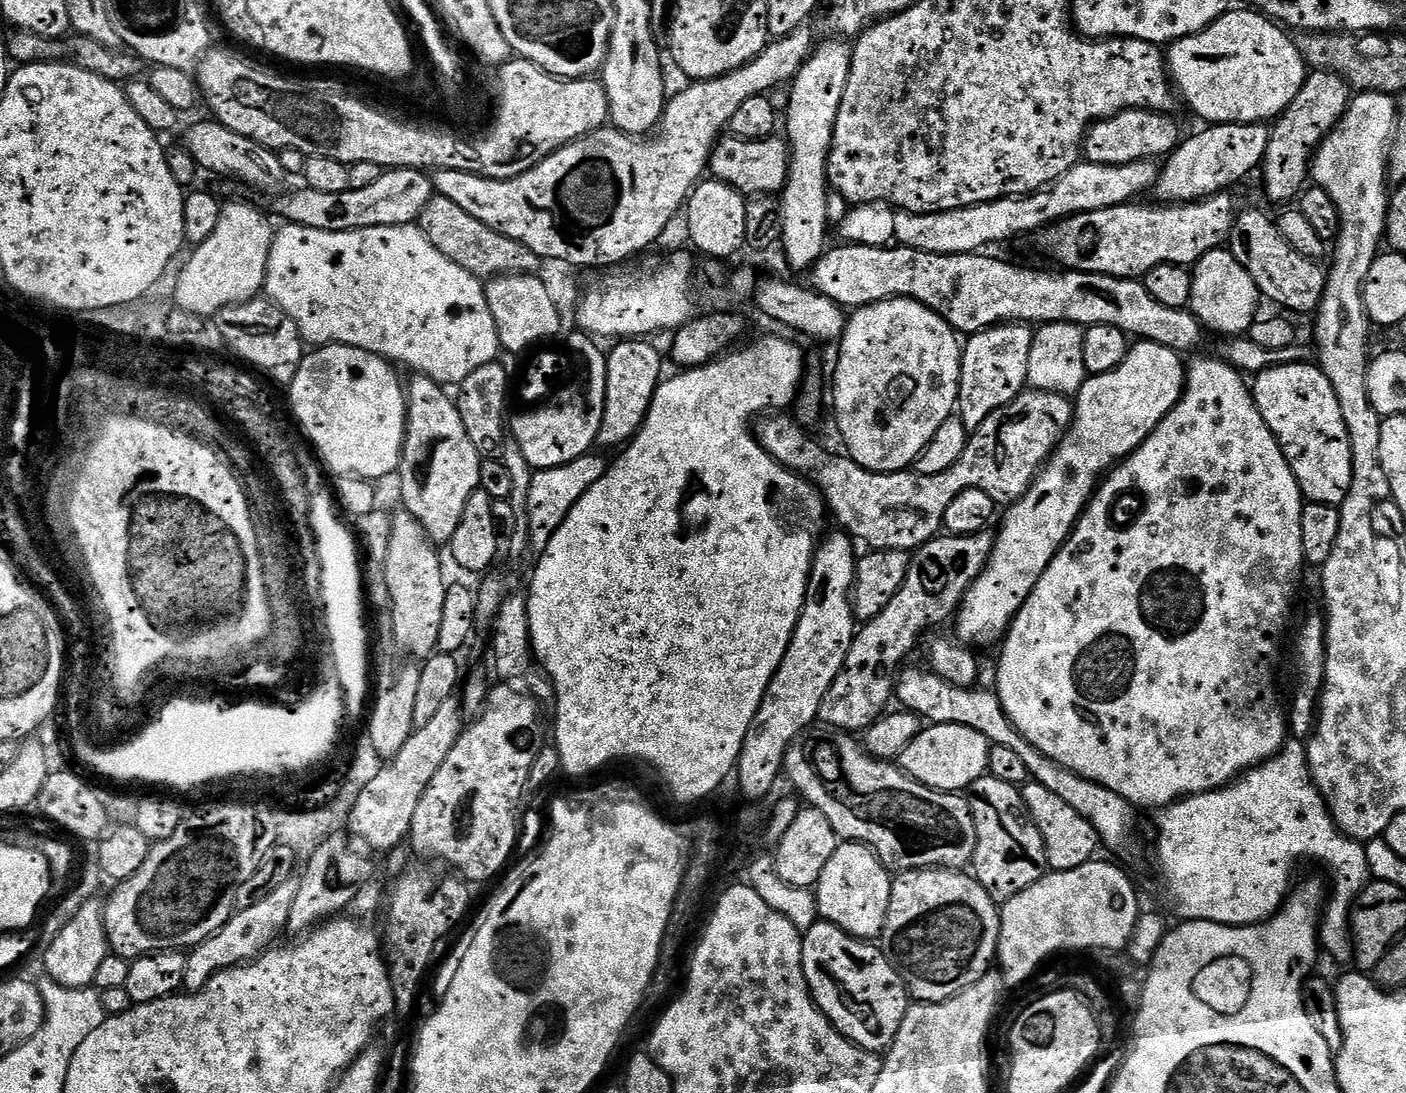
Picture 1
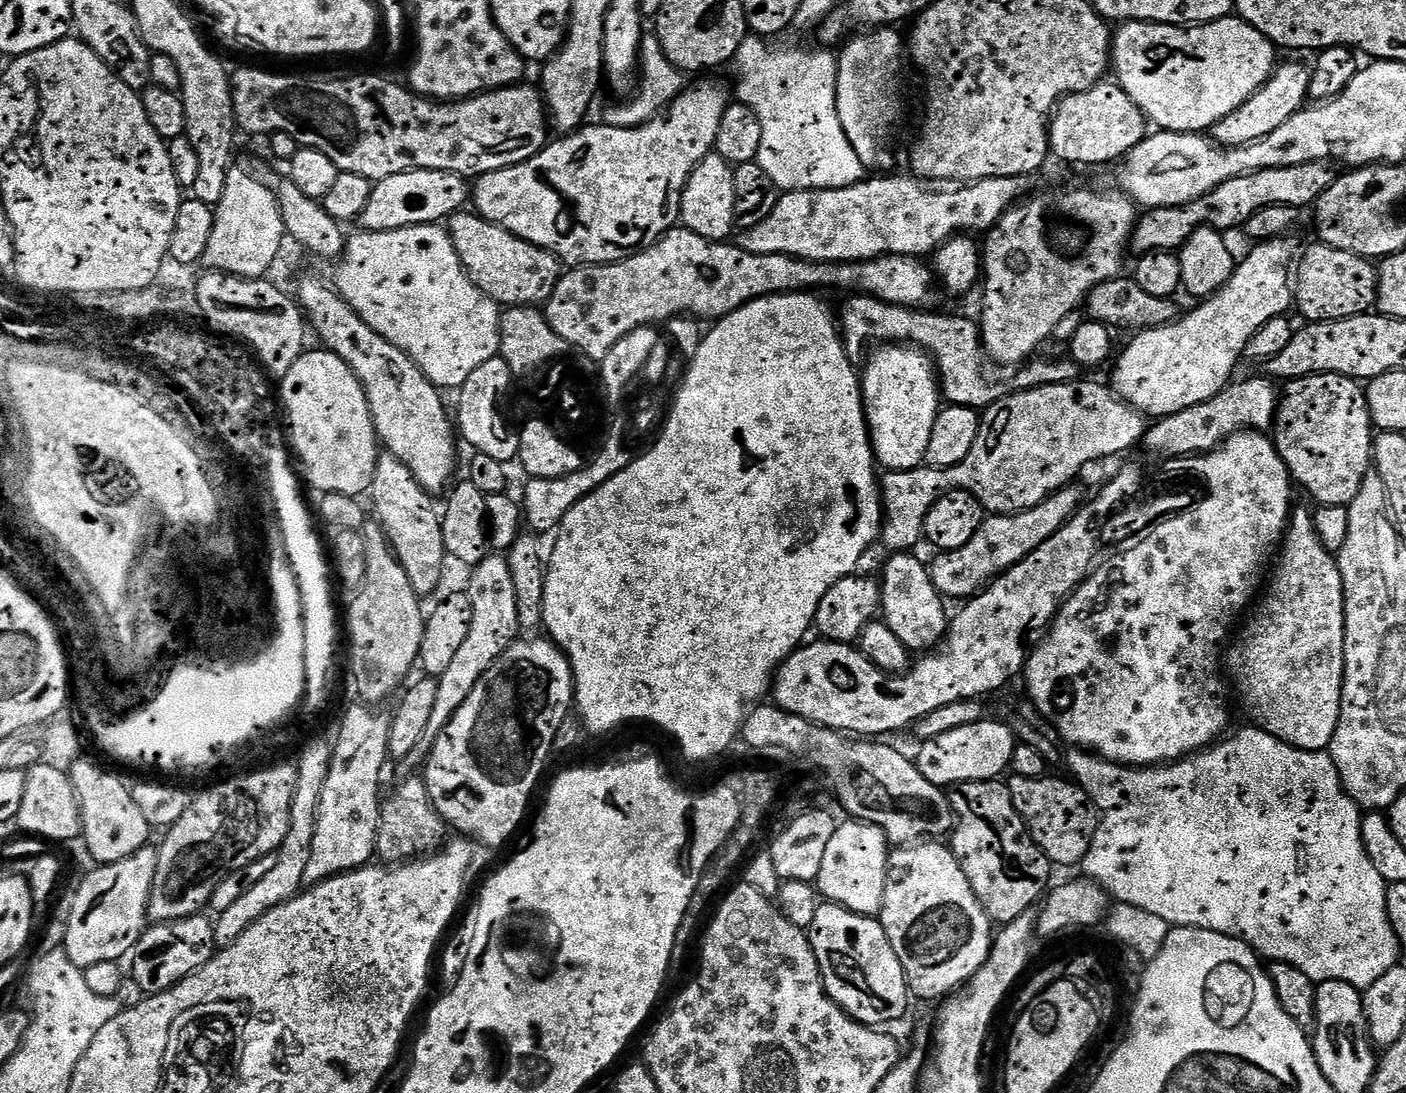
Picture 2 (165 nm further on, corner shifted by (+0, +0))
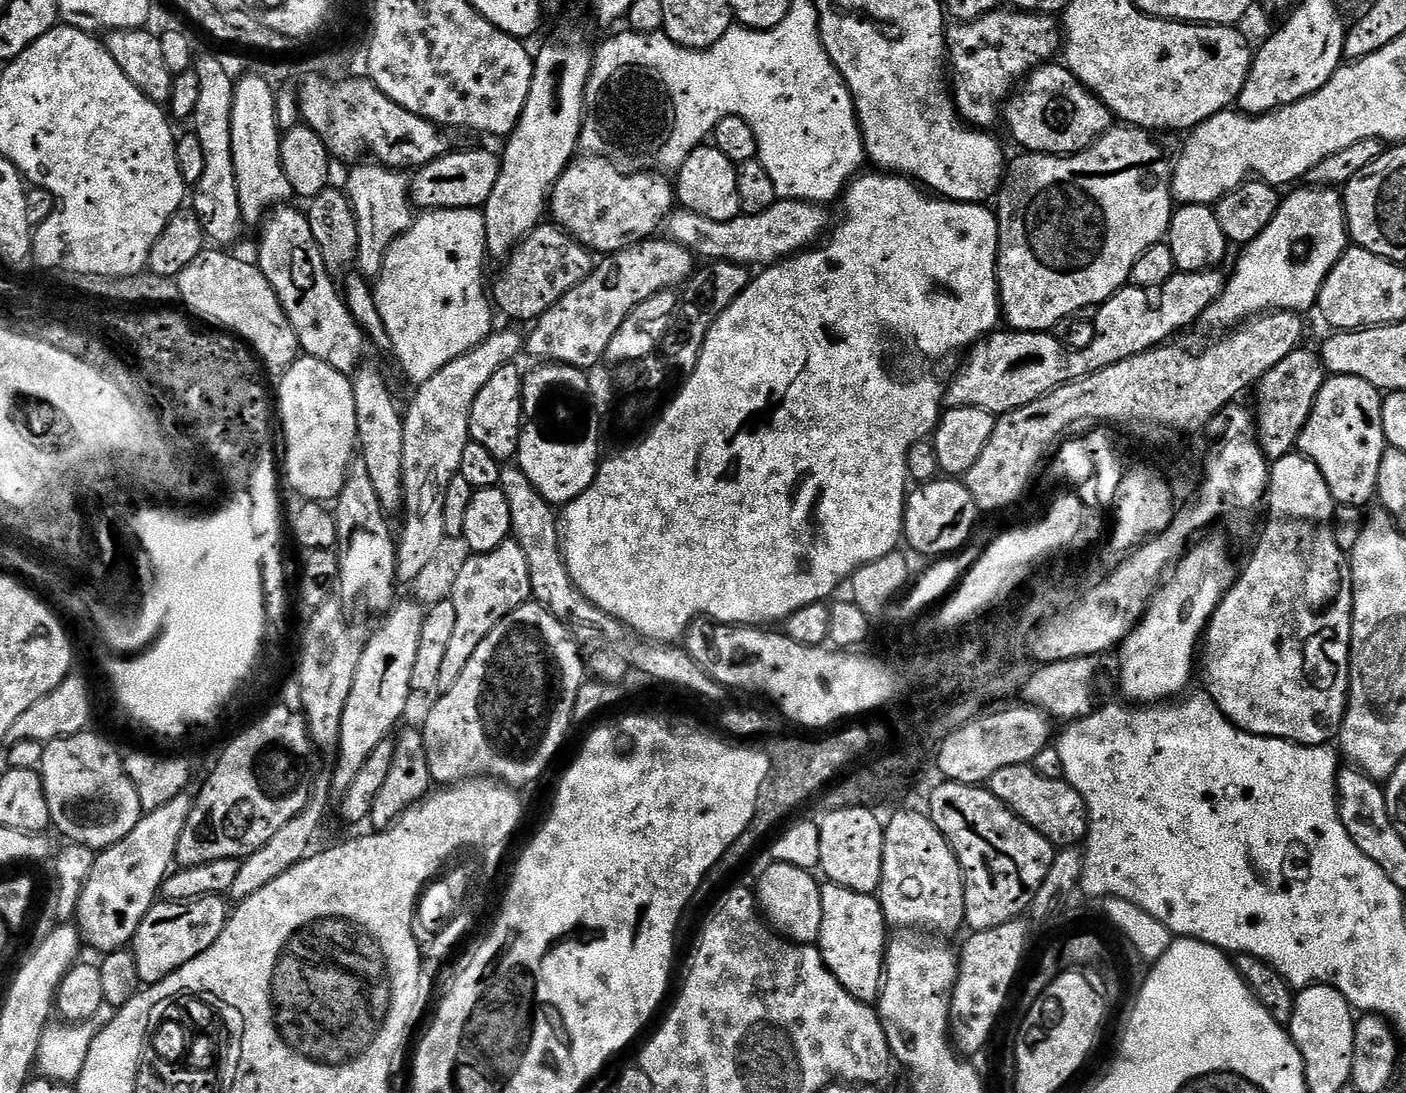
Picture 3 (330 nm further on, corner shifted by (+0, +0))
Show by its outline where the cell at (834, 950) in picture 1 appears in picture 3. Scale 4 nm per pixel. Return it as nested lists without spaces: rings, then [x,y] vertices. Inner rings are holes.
[[[831,882],[821,883],[820,893],[822,930],[818,947],[826,966],[851,996],[865,1002],[875,1001],[884,985],[884,949],[890,939],[879,899]]]

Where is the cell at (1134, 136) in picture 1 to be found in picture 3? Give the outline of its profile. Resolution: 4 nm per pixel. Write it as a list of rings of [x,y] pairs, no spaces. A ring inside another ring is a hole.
[[[1045,62],[1040,67],[1035,68],[1033,72],[1028,73],[1023,81],[1022,88],[1024,93],[1013,95],[1011,99],[1005,103],[1002,109],[1003,123],[1008,123],[1008,132],[1021,144],[1023,151],[1028,154],[1039,154],[1041,156],[1073,156],[1075,152],[1084,152],[1096,140],[1100,140],[1114,126],[1114,117],[1112,111],[1100,100],[1096,93],[1092,92],[1067,66],[1060,62]]]

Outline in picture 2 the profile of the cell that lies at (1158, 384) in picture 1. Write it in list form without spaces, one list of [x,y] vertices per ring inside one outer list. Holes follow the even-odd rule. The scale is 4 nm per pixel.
[[[1292,238],[1265,240],[1252,246],[1248,257],[1233,267],[1232,277],[1214,295],[1201,299],[1197,303],[1200,305],[1193,312],[1188,312],[1185,316],[1183,313],[1171,324],[1164,324],[1160,328],[1146,328],[1133,335],[1136,337],[1125,346],[1124,353],[1115,357],[1116,369],[1112,372],[1112,380],[1110,379],[1112,391],[1124,403],[1148,418],[1178,414],[1190,406],[1198,406],[1214,398],[1223,388],[1233,383],[1237,375],[1236,363],[1245,359],[1244,351],[1250,338],[1254,338],[1254,334],[1258,334],[1258,330],[1266,326],[1270,318],[1285,315],[1289,311],[1287,308],[1293,307],[1294,280],[1290,269],[1297,256],[1298,248],[1296,252]]]

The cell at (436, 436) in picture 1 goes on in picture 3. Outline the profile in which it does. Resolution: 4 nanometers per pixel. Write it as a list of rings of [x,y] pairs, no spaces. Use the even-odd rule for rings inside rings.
[[[280,206],[263,221],[264,233],[260,236],[260,260],[258,267],[263,276],[268,279],[274,294],[278,294],[278,302],[290,322],[294,326],[294,334],[300,343],[301,353],[313,356],[330,366],[334,370],[345,374],[355,373],[361,367],[364,356],[366,337],[364,331],[356,324],[350,310],[344,305],[344,297],[338,291],[338,284],[332,281],[333,273],[328,263],[322,258],[318,250],[318,242],[314,242],[314,230],[310,230],[310,222],[303,211],[292,206]]]

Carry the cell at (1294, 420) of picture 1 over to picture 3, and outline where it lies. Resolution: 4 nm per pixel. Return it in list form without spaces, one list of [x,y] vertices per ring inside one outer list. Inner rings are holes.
[[[1329,375],[1318,394],[1314,410],[1302,430],[1298,451],[1301,456],[1310,458],[1322,470],[1337,505],[1349,504],[1363,509],[1364,504],[1370,503],[1371,500],[1373,503],[1378,486],[1378,468],[1382,466],[1382,454],[1386,447],[1382,430],[1383,401],[1381,389],[1362,378]]]

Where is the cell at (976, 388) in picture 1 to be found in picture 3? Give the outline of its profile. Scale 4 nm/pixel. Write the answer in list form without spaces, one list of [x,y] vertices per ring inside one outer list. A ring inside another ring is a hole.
[[[1113,126],[1105,136],[1096,140],[1084,152],[1075,152],[1073,156],[1020,154],[1013,164],[1011,161],[1007,165],[1004,182],[994,200],[994,211],[996,221],[1000,224],[1000,252],[996,255],[996,281],[1000,291],[1000,310],[1003,323],[1011,331],[1052,332],[1055,324],[1062,323],[1063,325],[1069,318],[1075,317],[1078,310],[1095,309],[1104,304],[1113,294],[1129,283],[1130,270],[1134,270],[1134,262],[1138,262],[1138,258],[1142,258],[1142,254],[1146,254],[1150,246],[1161,243],[1167,237],[1174,211],[1172,164],[1169,163],[1163,146],[1152,136],[1155,135],[1146,128]]]

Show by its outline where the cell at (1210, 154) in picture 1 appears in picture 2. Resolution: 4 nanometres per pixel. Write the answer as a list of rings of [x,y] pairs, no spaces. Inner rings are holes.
[[[1281,63],[1267,82],[1259,88],[1234,114],[1226,114],[1210,130],[1210,136],[1222,148],[1237,148],[1258,142],[1266,138],[1266,134],[1274,134],[1278,126],[1290,122],[1294,114],[1309,103],[1310,78],[1312,73],[1309,65]]]

